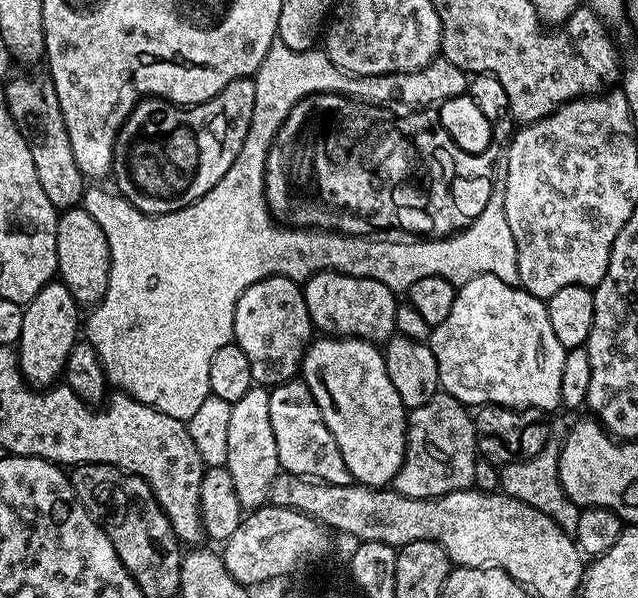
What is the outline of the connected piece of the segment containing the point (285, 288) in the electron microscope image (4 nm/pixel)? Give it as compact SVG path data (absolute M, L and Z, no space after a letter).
M274 274L272 278L259 280L251 284L251 288L247 288L235 304L233 341L247 355L256 385L272 388L294 381L314 334L305 303L305 291L290 278Z

